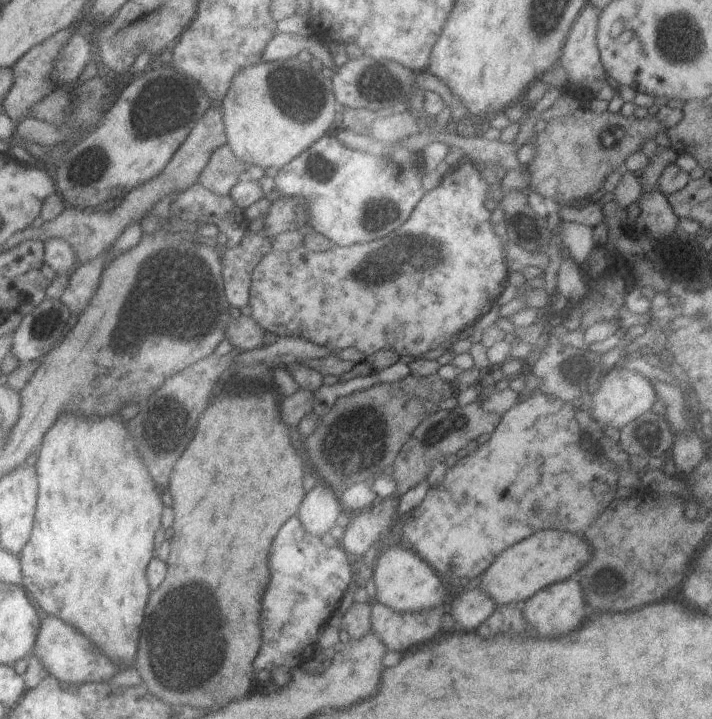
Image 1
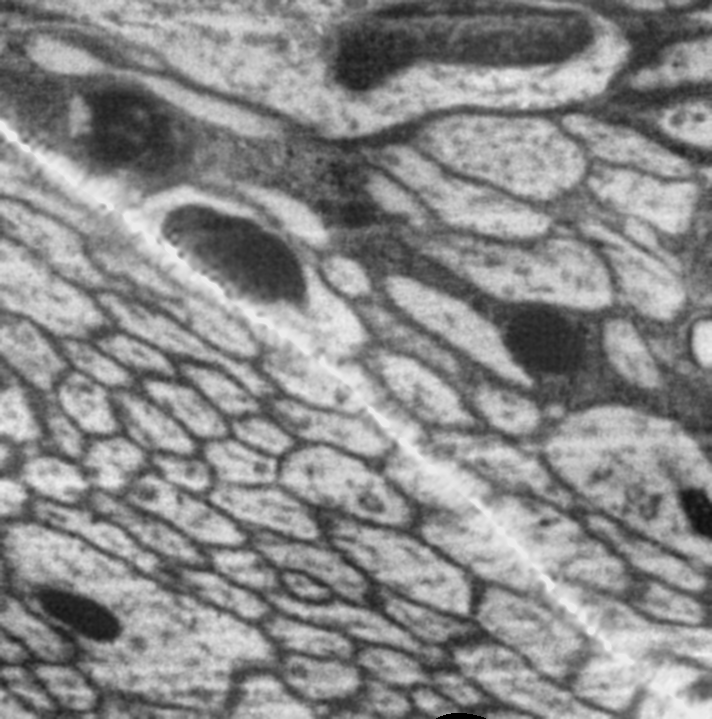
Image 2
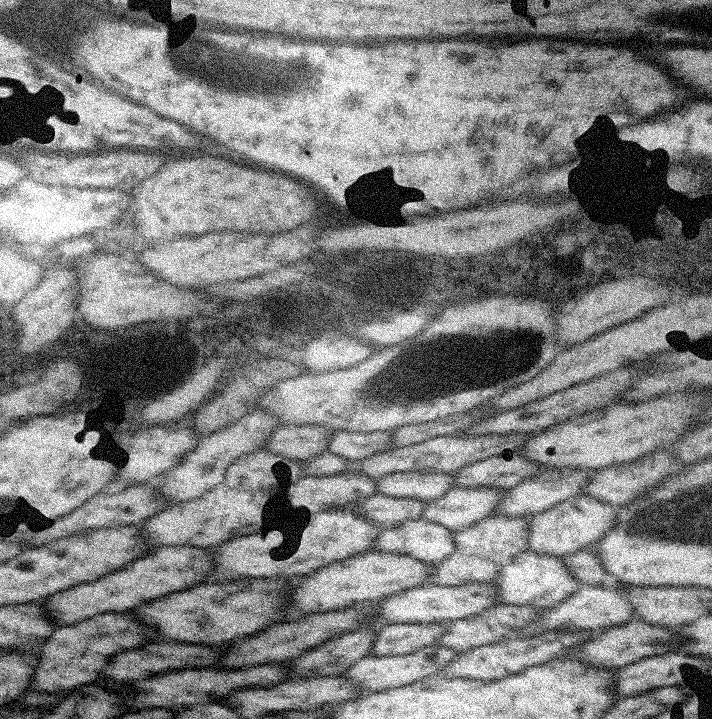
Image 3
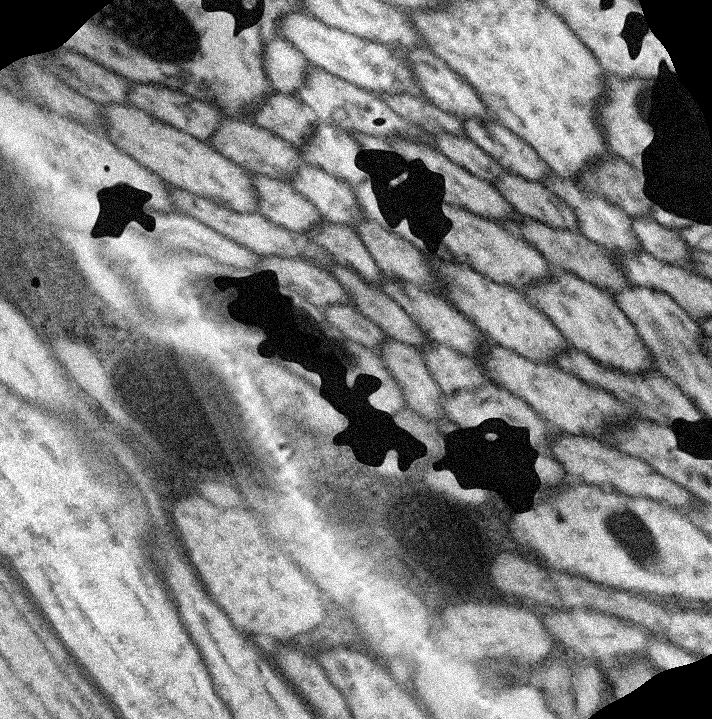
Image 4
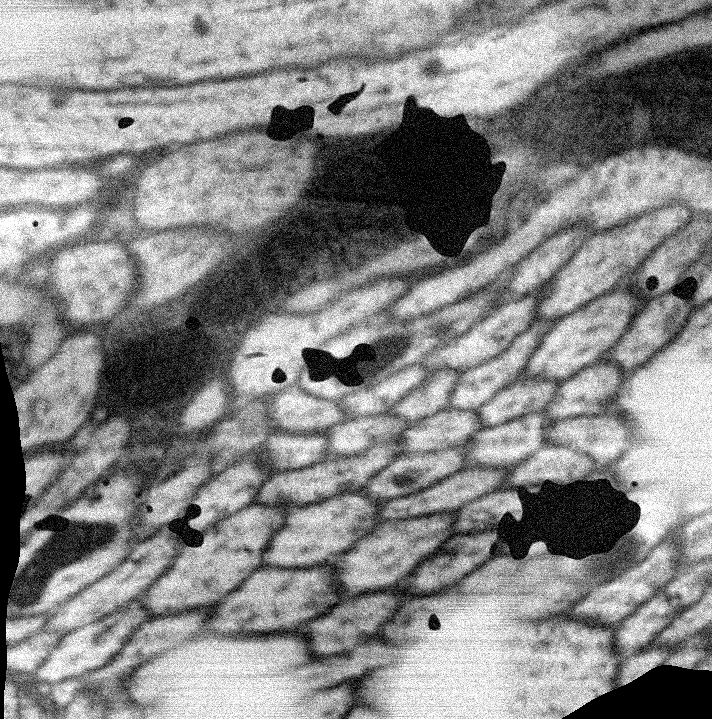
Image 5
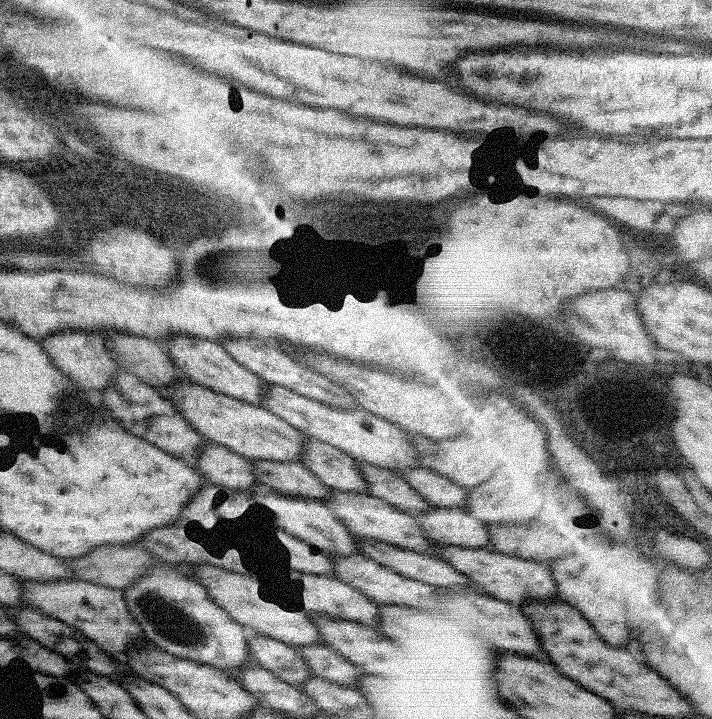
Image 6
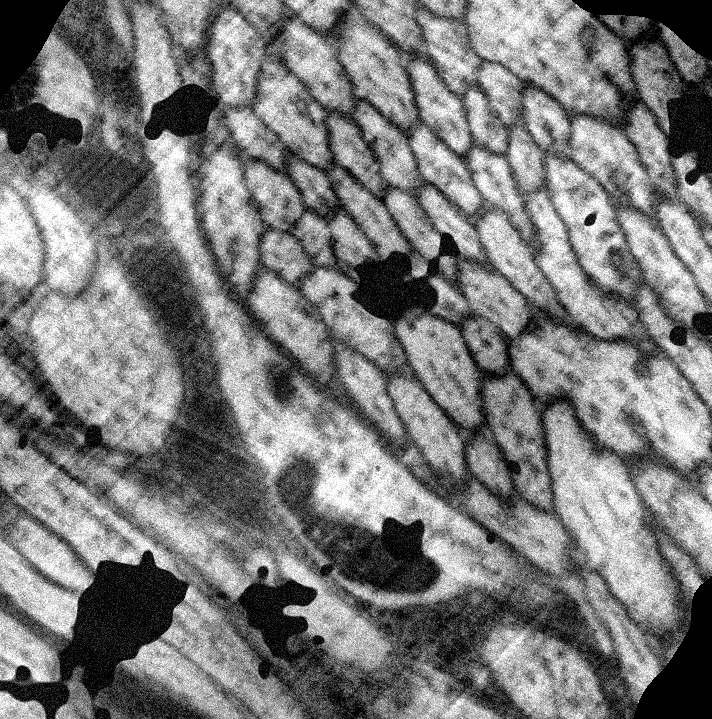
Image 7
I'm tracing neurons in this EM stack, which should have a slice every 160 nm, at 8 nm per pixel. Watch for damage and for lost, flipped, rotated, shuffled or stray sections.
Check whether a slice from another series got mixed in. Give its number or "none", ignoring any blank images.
1

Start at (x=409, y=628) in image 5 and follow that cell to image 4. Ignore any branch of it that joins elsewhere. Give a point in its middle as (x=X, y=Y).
(x=534, y=201)

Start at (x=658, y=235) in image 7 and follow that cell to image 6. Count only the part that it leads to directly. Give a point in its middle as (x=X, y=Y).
(x=98, y=611)

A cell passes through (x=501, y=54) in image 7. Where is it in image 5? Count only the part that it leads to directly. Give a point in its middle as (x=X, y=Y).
(x=560, y=675)

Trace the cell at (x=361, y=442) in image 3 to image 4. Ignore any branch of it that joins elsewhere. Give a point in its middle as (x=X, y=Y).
(x=352, y=324)

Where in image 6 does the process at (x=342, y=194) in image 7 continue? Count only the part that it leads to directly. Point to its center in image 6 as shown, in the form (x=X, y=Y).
(x=370, y=517)

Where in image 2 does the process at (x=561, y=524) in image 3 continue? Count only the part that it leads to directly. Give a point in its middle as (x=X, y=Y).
(x=91, y=405)

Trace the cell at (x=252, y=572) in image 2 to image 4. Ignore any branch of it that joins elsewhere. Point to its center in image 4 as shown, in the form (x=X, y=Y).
(x=462, y=151)

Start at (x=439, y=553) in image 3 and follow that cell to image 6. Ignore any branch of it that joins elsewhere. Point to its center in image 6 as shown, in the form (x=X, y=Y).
(x=384, y=586)

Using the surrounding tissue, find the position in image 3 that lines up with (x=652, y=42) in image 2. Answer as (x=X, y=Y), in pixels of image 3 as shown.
(x=127, y=48)

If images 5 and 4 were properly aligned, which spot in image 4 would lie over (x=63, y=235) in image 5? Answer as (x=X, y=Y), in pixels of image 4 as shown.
(x=382, y=684)

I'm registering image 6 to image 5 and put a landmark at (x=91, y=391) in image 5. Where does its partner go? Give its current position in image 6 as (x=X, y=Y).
(x=662, y=406)

